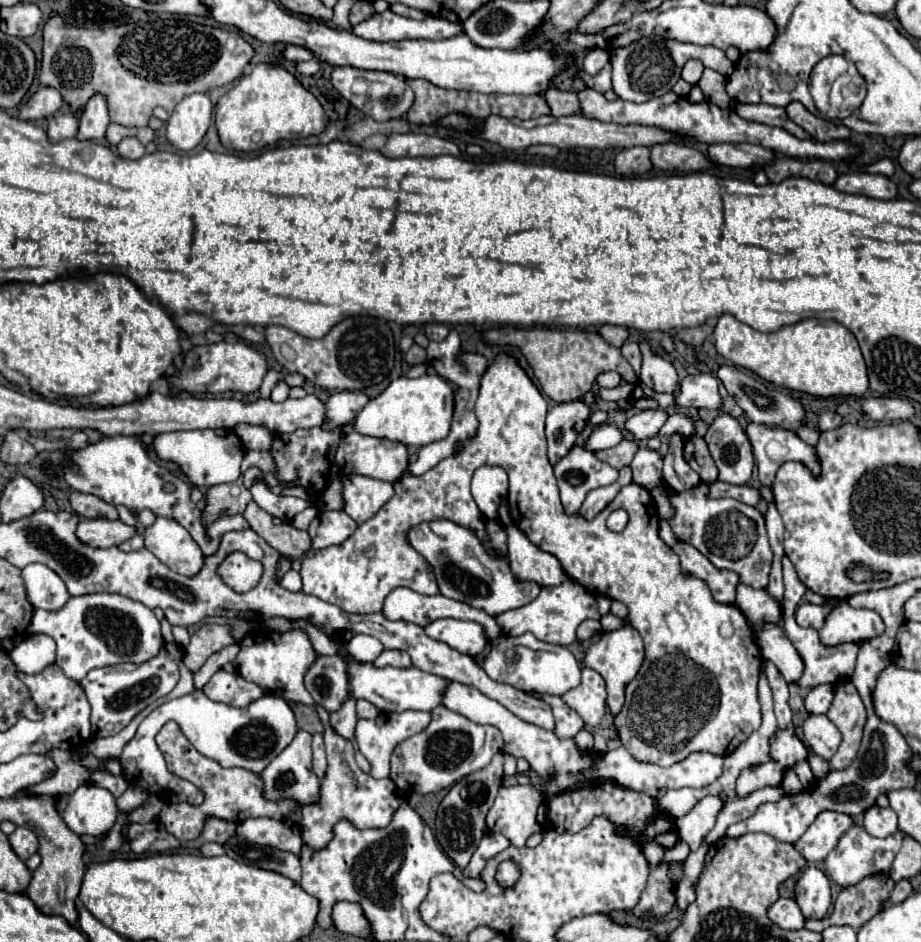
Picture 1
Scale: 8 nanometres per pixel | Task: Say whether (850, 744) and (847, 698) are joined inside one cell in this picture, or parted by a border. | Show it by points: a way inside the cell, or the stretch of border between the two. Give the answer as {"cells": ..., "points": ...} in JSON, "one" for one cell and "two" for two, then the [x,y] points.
{"cells":"one","points":[[847,733],[850,721]]}

